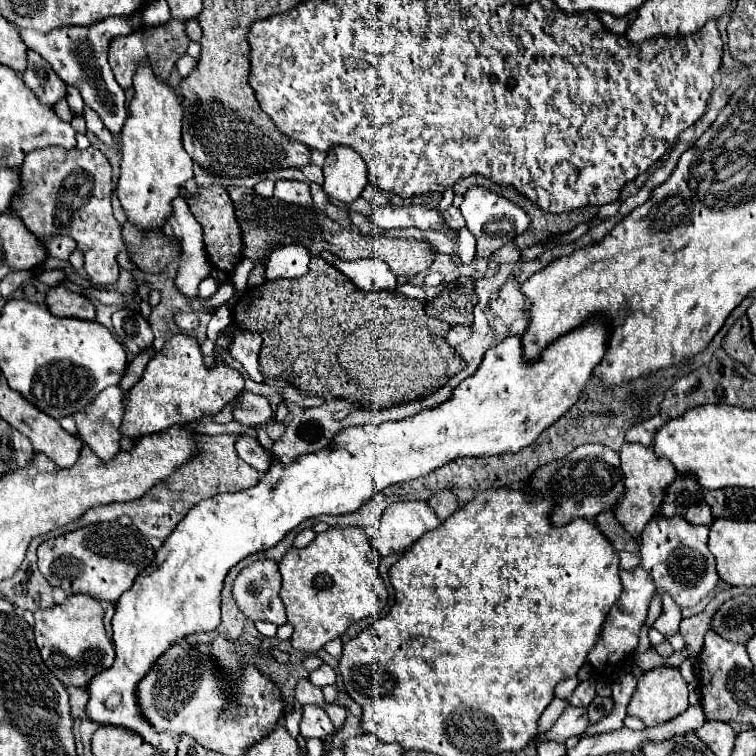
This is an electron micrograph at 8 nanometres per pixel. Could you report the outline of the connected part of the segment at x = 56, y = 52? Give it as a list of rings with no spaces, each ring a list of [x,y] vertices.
[[[135,13],[133,17],[109,17],[101,23],[89,25],[89,27],[61,27],[57,31],[39,33],[33,29],[21,29],[21,37],[25,45],[33,51],[37,51],[47,63],[53,67],[53,71],[67,83],[79,89],[83,101],[101,117],[103,125],[117,135],[123,129],[123,123],[127,119],[125,111],[125,91],[117,85],[113,71],[107,63],[107,49],[109,43],[117,35],[129,35],[141,27],[141,13]]]

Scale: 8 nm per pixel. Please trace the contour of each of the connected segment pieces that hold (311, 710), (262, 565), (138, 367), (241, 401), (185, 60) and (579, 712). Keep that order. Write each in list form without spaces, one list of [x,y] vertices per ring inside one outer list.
[[[303,705],[303,721],[301,721],[301,737],[319,739],[333,733],[333,723],[327,713],[319,705]]]
[[[263,559],[241,569],[233,581],[231,595],[249,621],[269,621],[283,625],[285,607],[279,599],[281,575],[277,561]]]
[[[143,351],[133,361],[129,361],[127,367],[125,367],[125,375],[123,375],[123,381],[121,381],[119,387],[121,389],[131,389],[141,379],[141,373],[143,373],[143,369],[145,369],[145,365],[147,365],[149,359],[151,359],[149,351]]]
[[[241,391],[239,397],[235,399],[233,417],[235,417],[235,421],[239,421],[243,425],[255,427],[257,423],[263,423],[263,421],[271,419],[273,413],[271,413],[269,401],[265,397],[259,397],[259,395]]]
[[[183,55],[183,57],[177,61],[177,67],[175,67],[175,69],[179,71],[181,77],[185,77],[185,75],[189,75],[189,73],[193,71],[195,63],[197,63],[197,59],[193,59],[191,55]]]
[[[567,707],[565,713],[551,727],[551,731],[547,731],[539,739],[535,739],[535,745],[543,743],[543,741],[561,741],[561,743],[565,743],[573,735],[575,737],[583,735],[587,731],[587,727],[589,727],[587,709],[585,707]]]

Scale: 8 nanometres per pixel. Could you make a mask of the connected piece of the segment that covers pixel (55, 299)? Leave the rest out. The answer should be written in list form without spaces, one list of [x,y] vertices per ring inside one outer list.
[[[53,285],[45,291],[45,305],[57,317],[75,319],[95,319],[95,309],[91,301],[79,293],[73,293],[65,285]]]

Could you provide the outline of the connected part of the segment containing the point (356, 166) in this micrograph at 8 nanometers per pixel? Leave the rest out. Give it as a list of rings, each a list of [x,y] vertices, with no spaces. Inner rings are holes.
[[[333,147],[323,163],[323,185],[327,197],[339,203],[353,203],[367,185],[365,161],[349,147]]]

